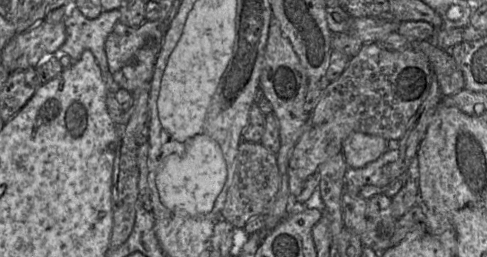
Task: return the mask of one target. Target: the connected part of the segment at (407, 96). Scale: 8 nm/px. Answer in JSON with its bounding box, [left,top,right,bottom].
[288,43,432,197]

